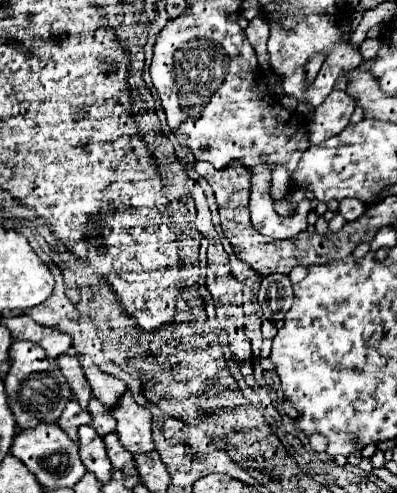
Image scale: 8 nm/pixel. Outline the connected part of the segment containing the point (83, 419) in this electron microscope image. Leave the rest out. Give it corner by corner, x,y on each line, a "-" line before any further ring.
70,398
70,404
66,404
66,408
64,408
62,420
58,420
58,426
76,442
78,440
78,428
84,424
90,424
90,422
92,422
90,412
80,408
80,404
74,398

